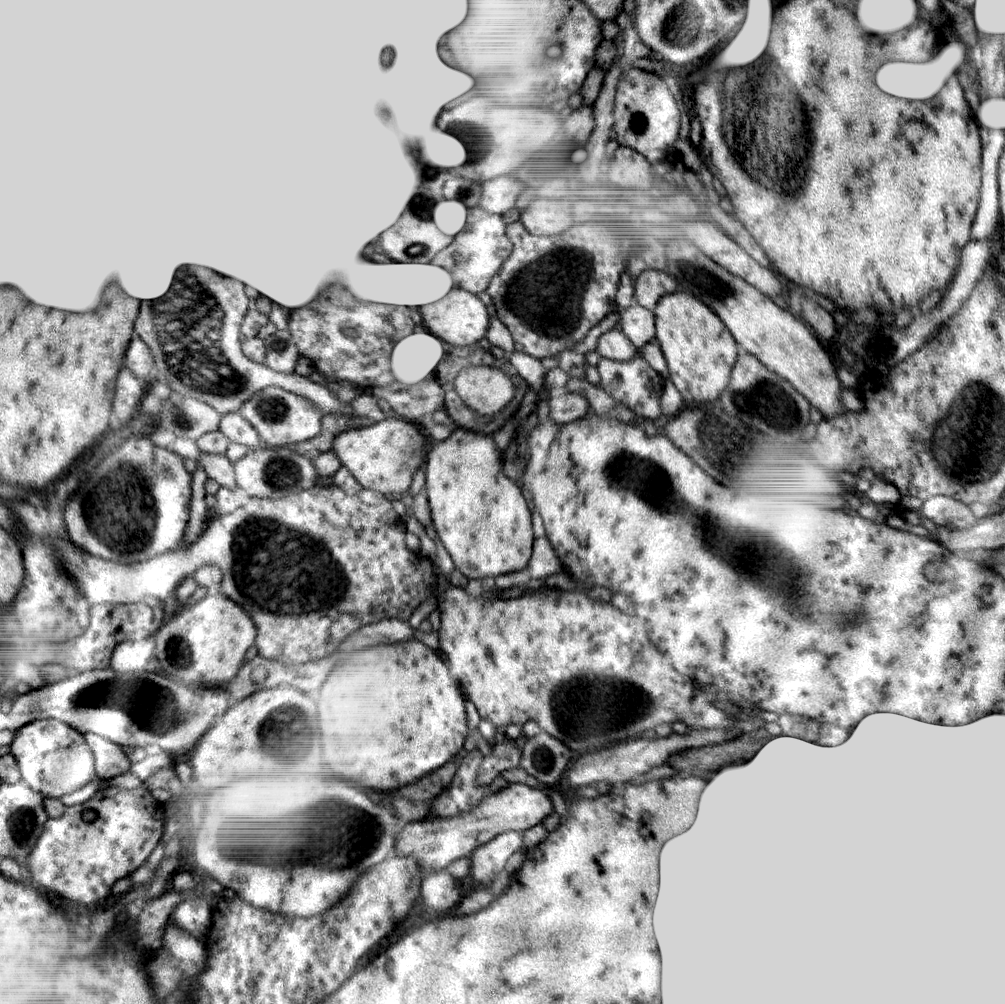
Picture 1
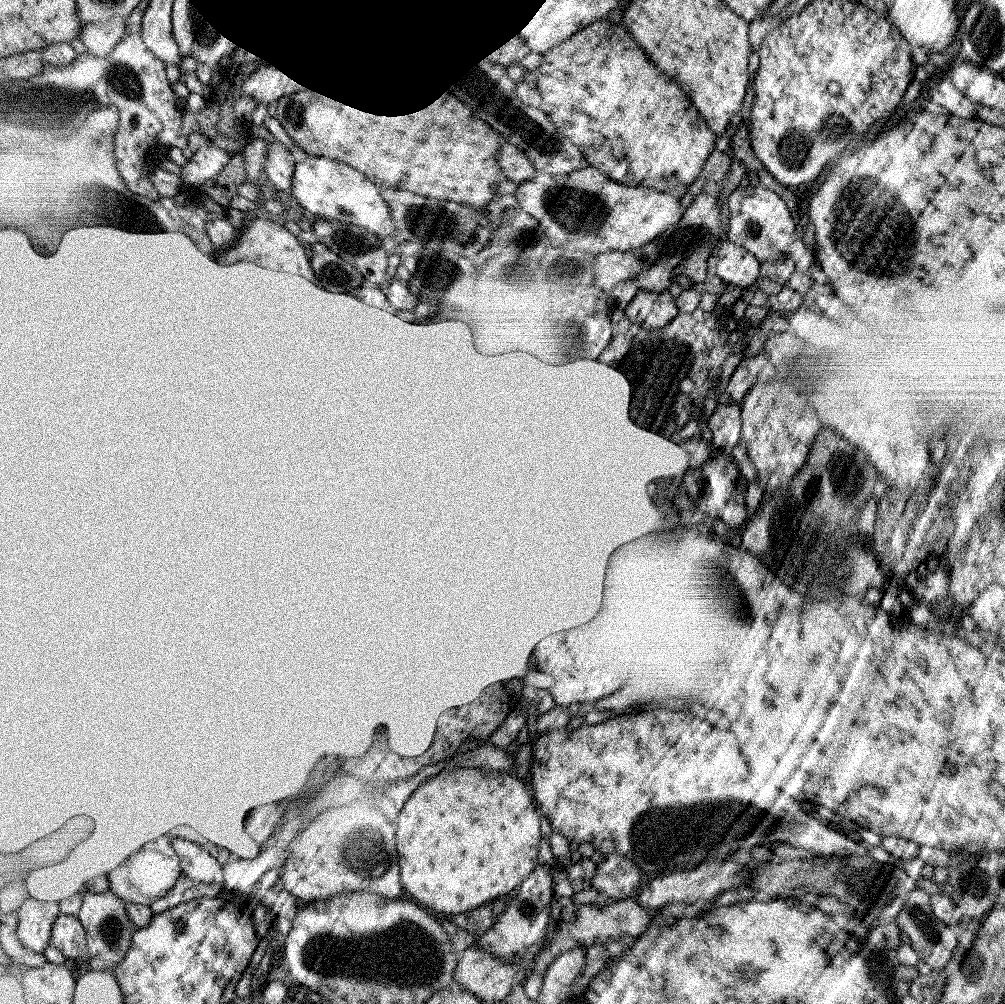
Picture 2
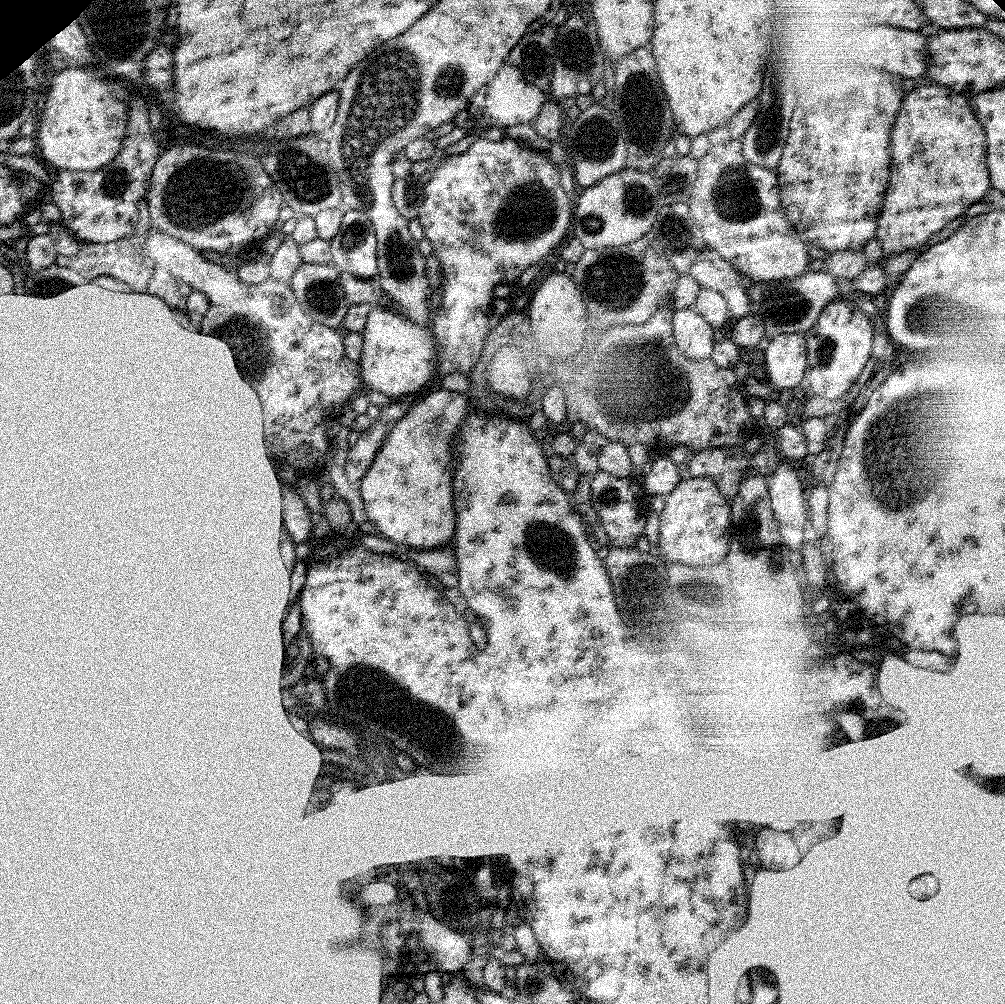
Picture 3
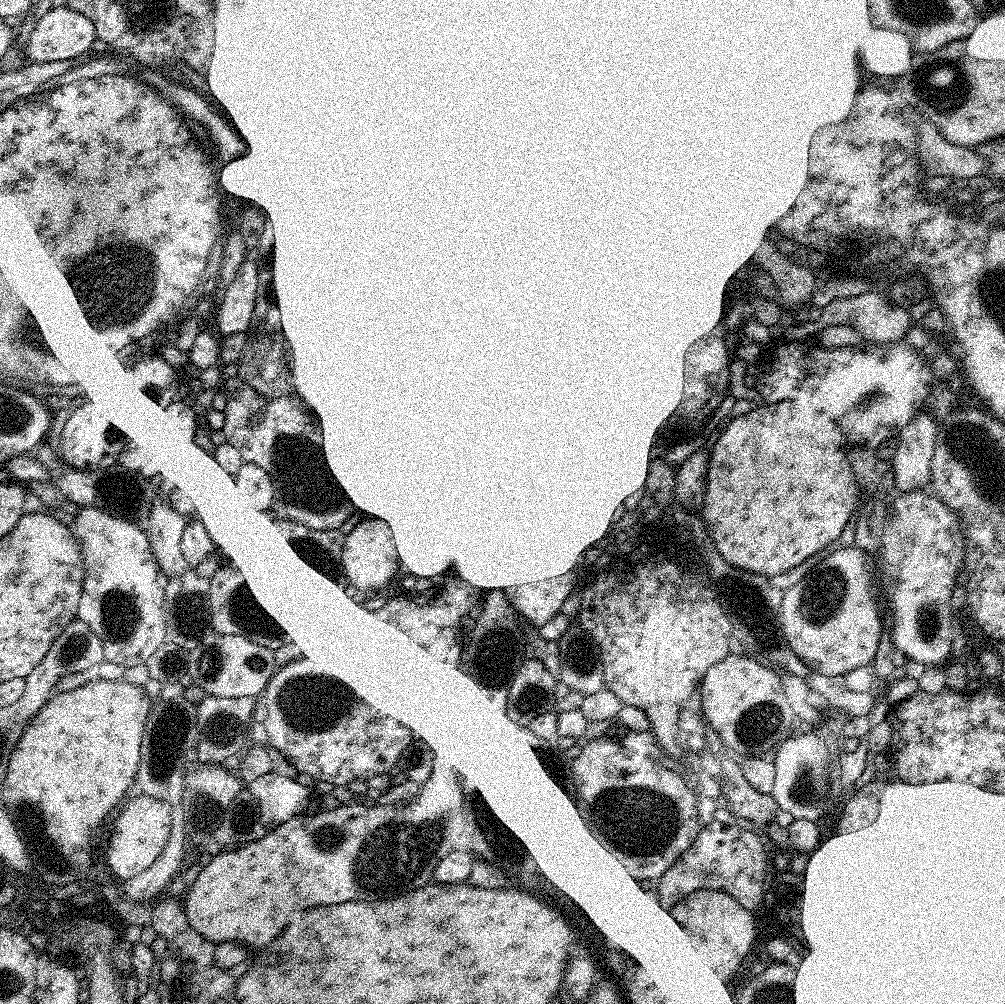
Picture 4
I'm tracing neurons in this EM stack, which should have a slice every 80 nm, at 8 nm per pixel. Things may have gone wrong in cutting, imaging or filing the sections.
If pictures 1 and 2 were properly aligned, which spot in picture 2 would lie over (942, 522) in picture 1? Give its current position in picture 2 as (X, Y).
(995, 628)

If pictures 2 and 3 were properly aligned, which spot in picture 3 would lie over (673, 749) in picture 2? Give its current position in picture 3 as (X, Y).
(426, 630)

